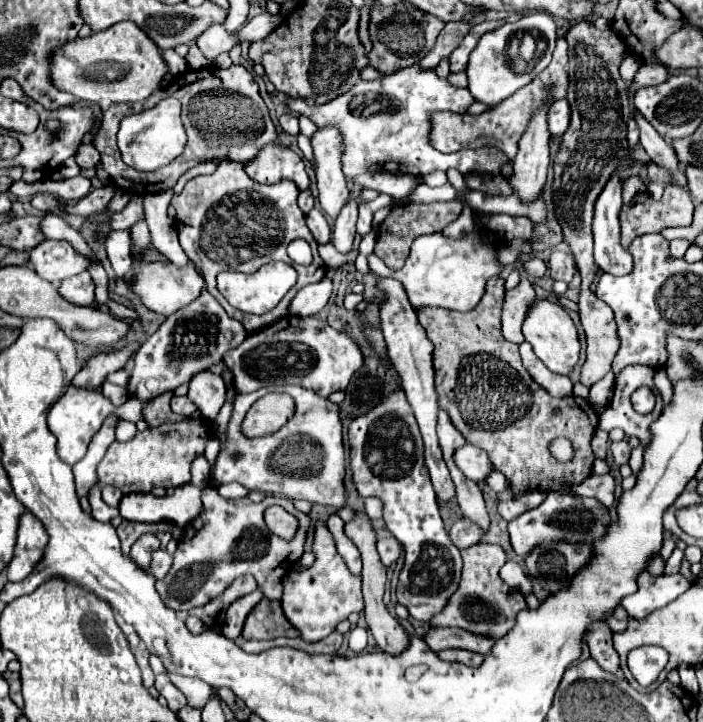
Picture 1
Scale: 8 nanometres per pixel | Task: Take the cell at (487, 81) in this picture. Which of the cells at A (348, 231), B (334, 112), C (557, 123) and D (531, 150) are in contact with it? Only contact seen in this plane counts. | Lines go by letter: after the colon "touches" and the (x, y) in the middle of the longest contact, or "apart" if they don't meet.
A: apart
B: touches (470, 93)
C: apart
D: apart

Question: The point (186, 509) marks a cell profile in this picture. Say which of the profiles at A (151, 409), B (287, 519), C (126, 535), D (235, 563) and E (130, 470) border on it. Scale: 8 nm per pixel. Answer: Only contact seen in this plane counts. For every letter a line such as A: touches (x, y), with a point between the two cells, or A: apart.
A: apart
B: apart
C: touches (151, 522)
D: touches (198, 513)
E: touches (137, 492)

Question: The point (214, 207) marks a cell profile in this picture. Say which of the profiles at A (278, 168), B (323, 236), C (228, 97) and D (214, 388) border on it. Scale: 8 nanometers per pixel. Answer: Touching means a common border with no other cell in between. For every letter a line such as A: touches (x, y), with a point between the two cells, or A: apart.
A: touches (272, 183)
B: touches (310, 231)
C: touches (226, 158)
D: apart

